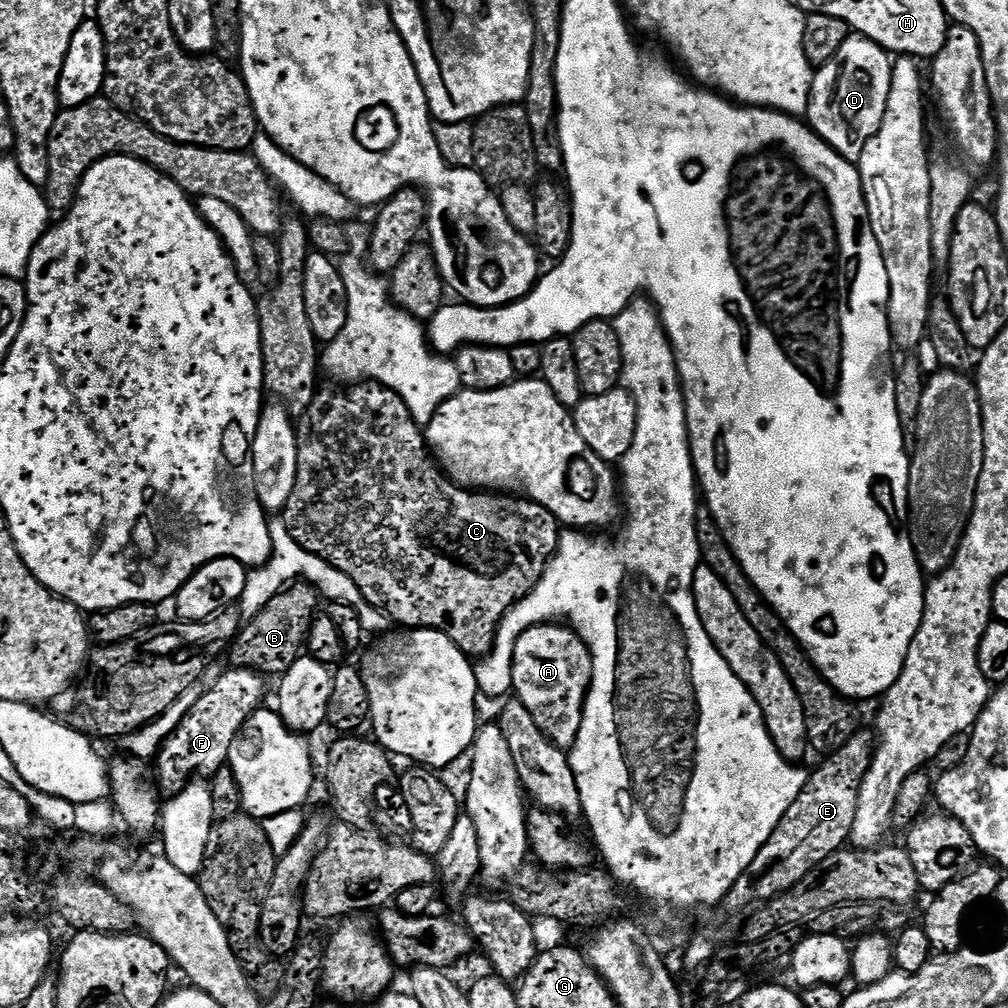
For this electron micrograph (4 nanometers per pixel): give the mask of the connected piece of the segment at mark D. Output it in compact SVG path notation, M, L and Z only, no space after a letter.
M853 33L841 44L830 61L819 67L813 75L811 100L808 103L806 117L809 127L847 161L859 163L866 142L878 132L878 128L882 124L886 104L889 102L892 65L893 61L889 53L885 52L879 44L861 36L860 33Z

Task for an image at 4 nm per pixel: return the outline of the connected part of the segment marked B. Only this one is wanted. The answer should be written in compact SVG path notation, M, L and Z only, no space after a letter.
M293 582L280 592L262 611L241 627L235 640L231 641L231 667L250 668L253 672L279 677L294 666L302 656L311 634L312 624L318 615L316 607L322 604L322 597L311 584L307 582Z

